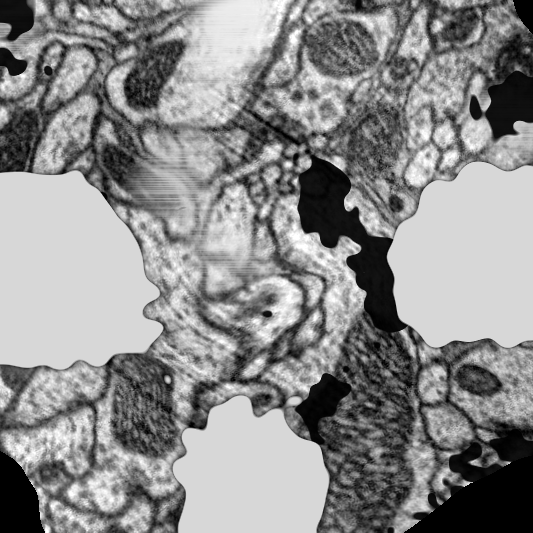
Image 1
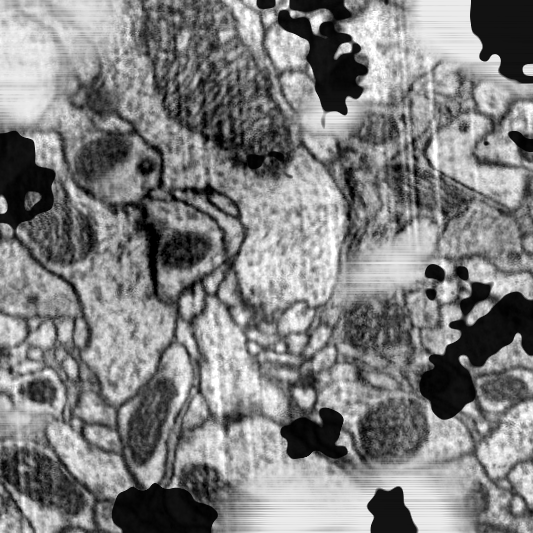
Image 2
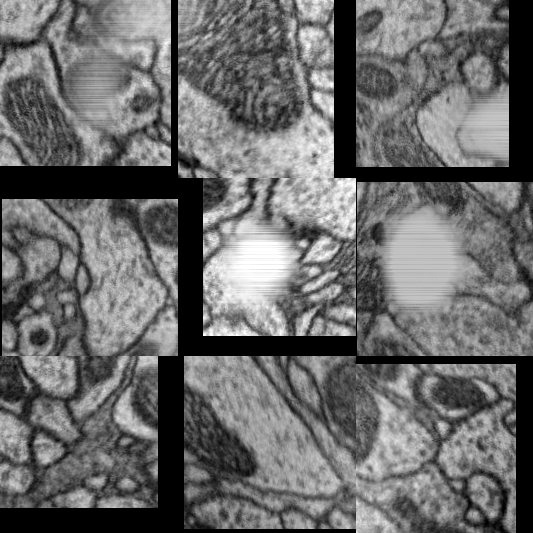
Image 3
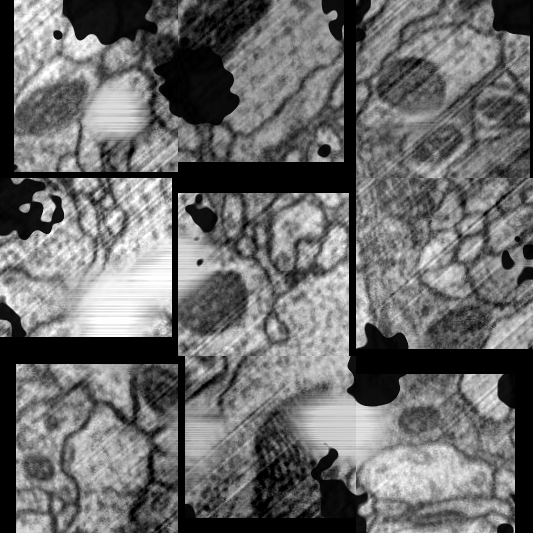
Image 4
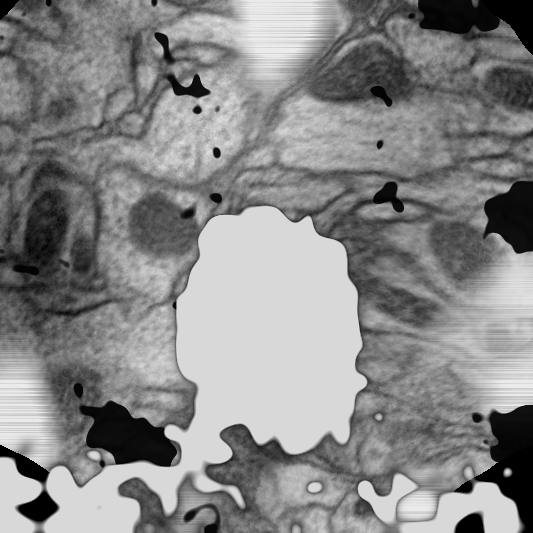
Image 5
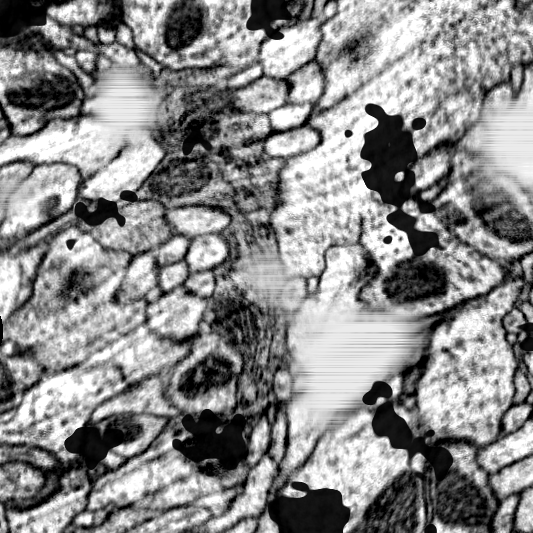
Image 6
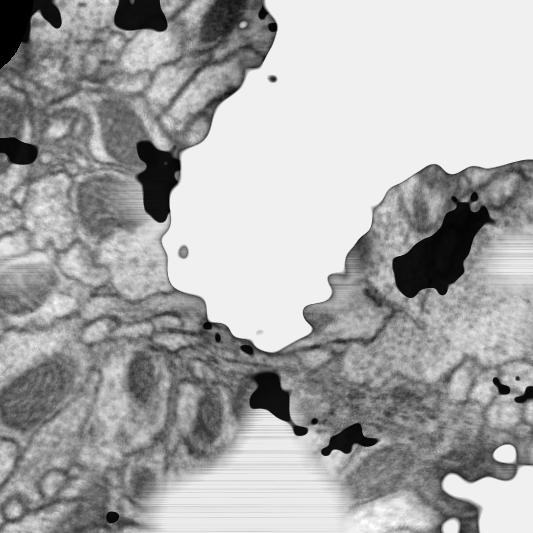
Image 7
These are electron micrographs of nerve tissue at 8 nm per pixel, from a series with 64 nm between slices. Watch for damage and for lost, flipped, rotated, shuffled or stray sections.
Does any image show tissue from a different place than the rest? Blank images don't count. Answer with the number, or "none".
none

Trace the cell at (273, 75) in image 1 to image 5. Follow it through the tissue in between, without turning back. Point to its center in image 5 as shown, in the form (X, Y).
(381, 212)

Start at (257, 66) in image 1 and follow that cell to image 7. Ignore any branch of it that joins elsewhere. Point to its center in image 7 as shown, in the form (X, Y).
(147, 236)

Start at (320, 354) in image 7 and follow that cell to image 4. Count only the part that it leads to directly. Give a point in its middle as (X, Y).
(335, 246)

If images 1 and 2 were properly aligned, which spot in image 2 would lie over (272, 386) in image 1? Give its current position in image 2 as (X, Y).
(169, 169)

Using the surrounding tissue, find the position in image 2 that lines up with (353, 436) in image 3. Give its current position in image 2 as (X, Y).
(380, 459)

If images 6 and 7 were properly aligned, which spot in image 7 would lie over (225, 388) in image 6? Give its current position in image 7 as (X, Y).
(197, 400)

